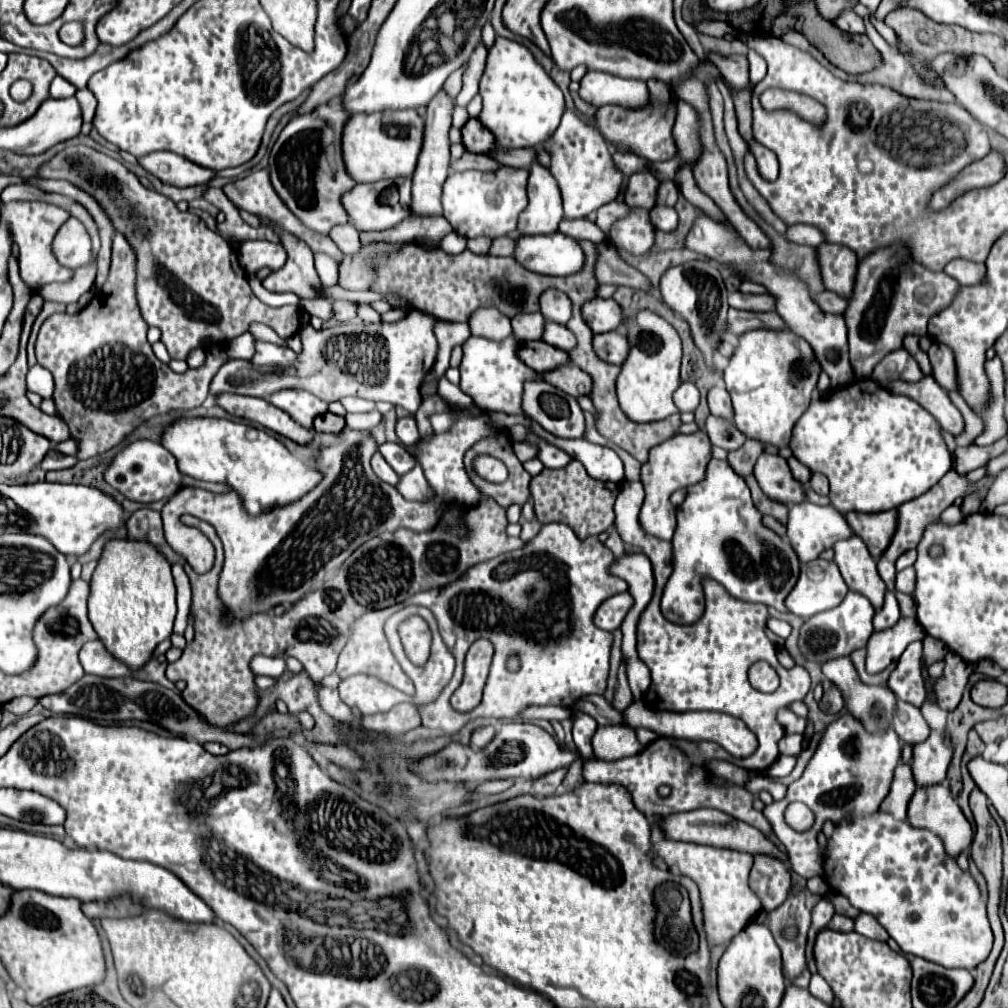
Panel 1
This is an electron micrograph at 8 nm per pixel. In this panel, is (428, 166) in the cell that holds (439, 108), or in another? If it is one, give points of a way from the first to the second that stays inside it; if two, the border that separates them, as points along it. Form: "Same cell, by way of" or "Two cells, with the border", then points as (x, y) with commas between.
Same cell, by way of (431, 135)

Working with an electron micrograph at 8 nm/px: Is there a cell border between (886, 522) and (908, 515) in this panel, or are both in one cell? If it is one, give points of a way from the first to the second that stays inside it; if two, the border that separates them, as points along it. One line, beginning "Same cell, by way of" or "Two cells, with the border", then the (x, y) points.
Two cells, with the border (878, 560), (883, 556), (883, 553), (889, 548), (893, 535), (895, 534), (898, 517), (896, 510)

